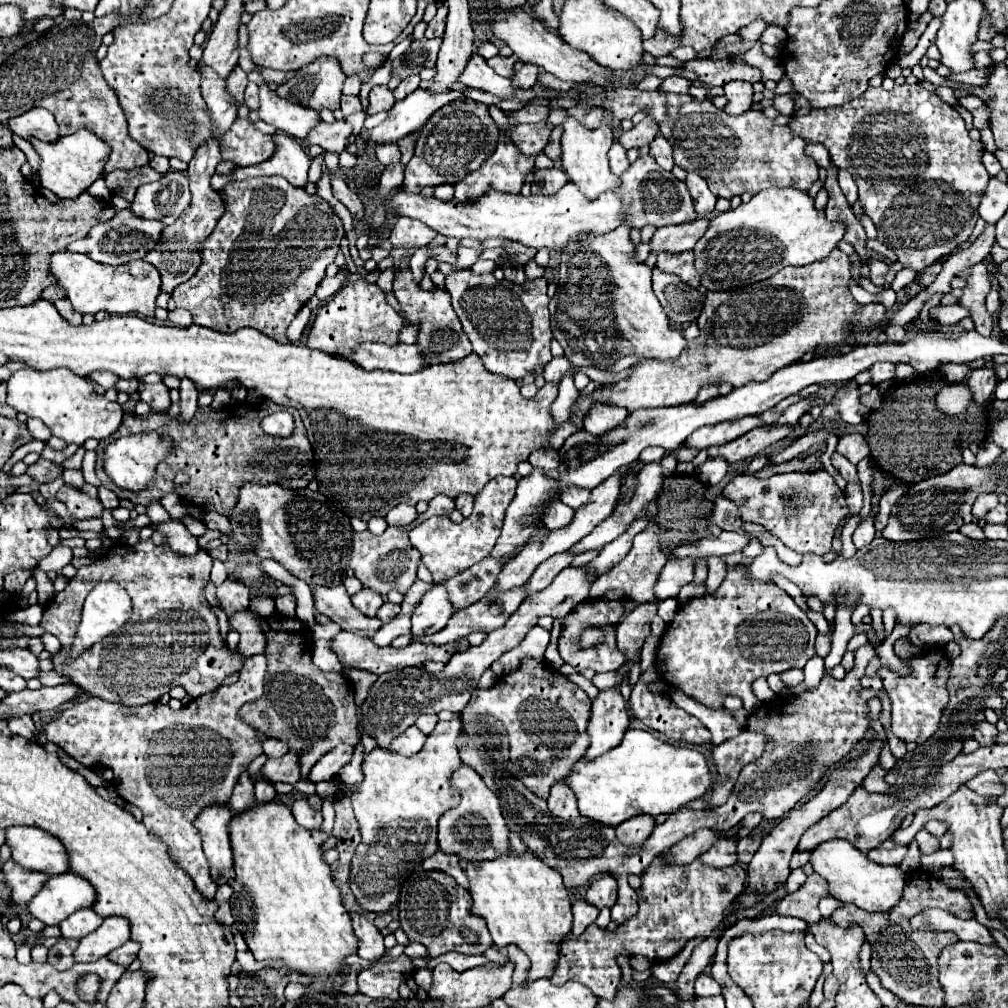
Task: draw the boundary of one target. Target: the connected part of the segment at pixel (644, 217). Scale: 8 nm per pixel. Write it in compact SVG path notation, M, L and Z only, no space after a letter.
M640 156L624 174L622 186L616 192L602 194L598 200L582 198L576 186L566 184L558 194L544 196L544 194L508 194L490 190L476 200L456 202L456 200L438 200L434 196L422 194L408 194L402 186L390 196L388 200L392 212L396 216L406 216L424 222L432 230L442 236L456 236L456 238L472 238L472 240L488 240L488 238L502 238L520 242L530 248L554 248L562 250L568 244L572 234L606 234L616 226L628 222L632 228L644 228L652 224L656 228L692 222L698 218L694 210L692 196L684 182L676 180L672 172L660 170L652 156Z

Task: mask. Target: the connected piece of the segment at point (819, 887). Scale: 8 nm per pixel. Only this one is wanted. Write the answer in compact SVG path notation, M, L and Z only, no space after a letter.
M812 874L804 882L804 886L800 886L794 894L788 894L784 900L780 900L774 912L780 916L796 916L806 920L808 924L814 924L820 920L818 902L826 894L828 894L828 884L824 884L818 874Z

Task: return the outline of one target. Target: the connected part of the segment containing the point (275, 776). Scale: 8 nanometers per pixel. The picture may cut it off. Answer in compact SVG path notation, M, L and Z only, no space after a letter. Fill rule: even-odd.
M288 752L282 758L268 760L262 768L264 778L270 778L270 782L288 782L296 784L300 780L300 760L296 752Z

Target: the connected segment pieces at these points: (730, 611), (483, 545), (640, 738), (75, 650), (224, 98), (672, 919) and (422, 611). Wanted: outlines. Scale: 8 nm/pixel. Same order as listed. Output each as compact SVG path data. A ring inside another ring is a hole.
M740 566L728 568L724 582L718 586L716 592L704 594L702 598L690 598L688 602L680 604L676 618L668 624L660 648L658 648L658 668L662 678L682 690L684 694L692 696L694 700L710 706L722 708L724 696L734 694L744 700L744 708L748 712L756 710L760 704L758 698L752 694L752 682L760 676L780 674L790 668L804 668L806 662L816 656L814 640L818 636L816 626L808 620L806 612L796 606L796 602L778 586L750 580Z
M496 476L492 482L488 482L476 496L474 496L474 512L472 516L464 518L460 524L450 522L446 516L436 516L424 520L420 526L410 530L410 542L416 546L422 554L422 562L428 566L436 582L444 582L450 576L474 566L482 558L486 558L496 544L502 520L506 514L506 508L510 506L518 482L512 476Z
M628 728L620 746L596 760L580 758L564 778L572 788L582 816L604 826L618 826L638 814L670 814L690 800L706 796L712 776L704 756L690 746L662 744L648 730Z
M100 582L100 584L96 584L94 590L88 594L88 598L84 602L82 622L78 626L76 640L74 640L72 648L68 651L68 657L65 662L70 664L90 648L94 642L98 642L98 640L114 634L120 626L124 626L128 622L130 612L132 612L132 600L130 600L128 592L120 584L116 584L116 582Z
M208 66L202 70L202 96L206 100L210 118L216 124L216 132L228 130L228 126L232 126L236 120L238 106L232 94L226 90L226 80Z
M660 858L652 860L652 864L642 874L640 890L636 890L640 906L638 914L632 916L626 924L620 924L614 932L606 932L606 928L592 924L580 938L568 936L560 944L560 960L550 982L554 986L562 986L568 980L578 980L598 998L614 1000L622 978L621 968L616 962L618 956L630 958L642 954L652 962L670 960L694 936L716 930L724 918L724 910L744 890L744 884L746 870L738 864L720 870L698 860L690 862L688 866L668 864Z
M444 584L434 586L430 592L424 594L422 602L414 610L412 634L414 636L426 636L426 634L440 632L448 624L452 612L454 612L454 608L448 602Z

